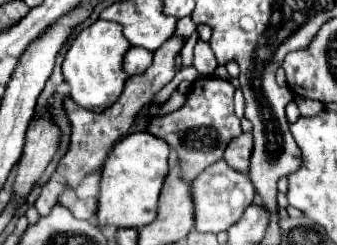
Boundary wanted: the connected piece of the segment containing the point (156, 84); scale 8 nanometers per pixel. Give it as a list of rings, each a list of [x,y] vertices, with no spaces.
[[[171,37],[169,41],[165,41],[155,51],[155,59],[153,59],[151,67],[141,75],[129,77],[125,87],[123,87],[123,93],[121,93],[119,101],[103,113],[91,113],[83,107],[75,105],[75,101],[71,101],[71,97],[63,99],[63,107],[65,107],[69,123],[71,123],[71,141],[69,141],[67,153],[63,155],[63,159],[57,165],[57,173],[65,179],[65,183],[71,189],[77,189],[77,185],[87,175],[91,175],[91,171],[97,171],[99,165],[103,165],[109,149],[117,143],[117,139],[127,135],[129,127],[133,125],[133,119],[135,119],[137,111],[141,111],[145,105],[149,105],[153,101],[153,97],[175,77],[175,55],[181,51],[181,47],[183,47],[183,41],[179,37]]]

